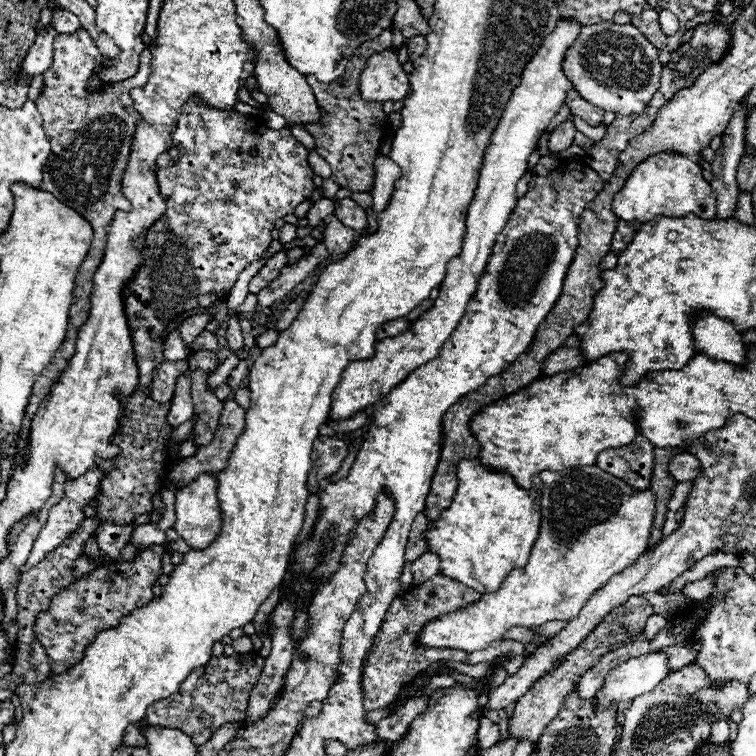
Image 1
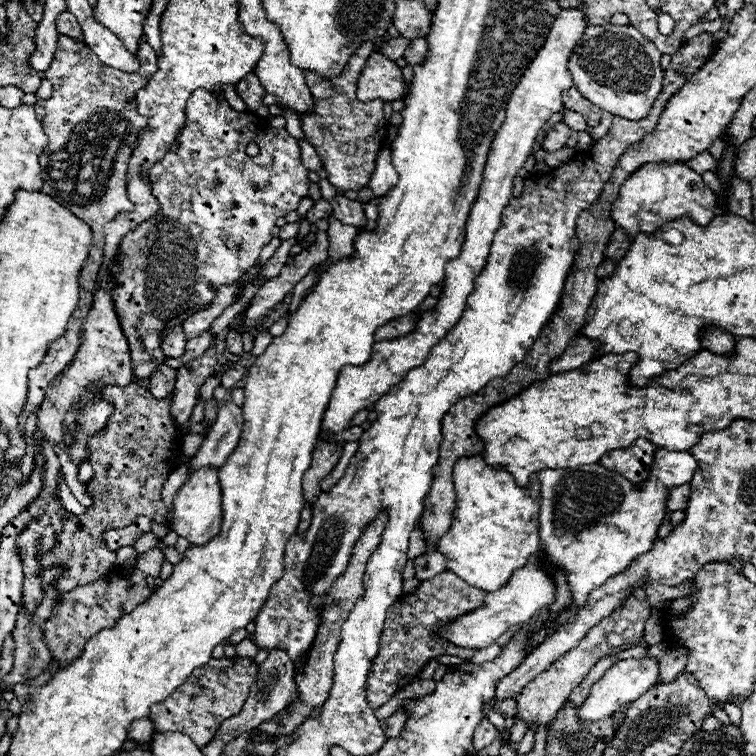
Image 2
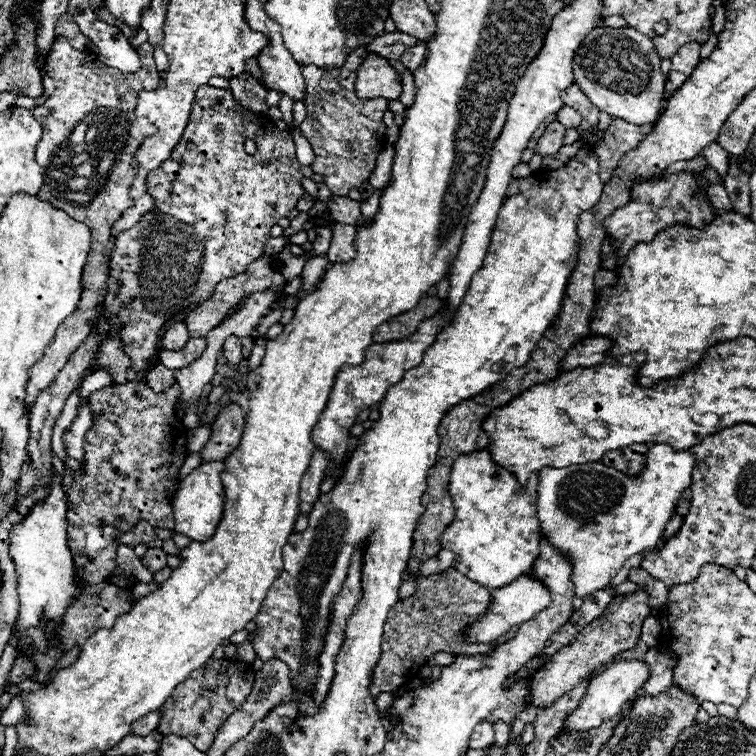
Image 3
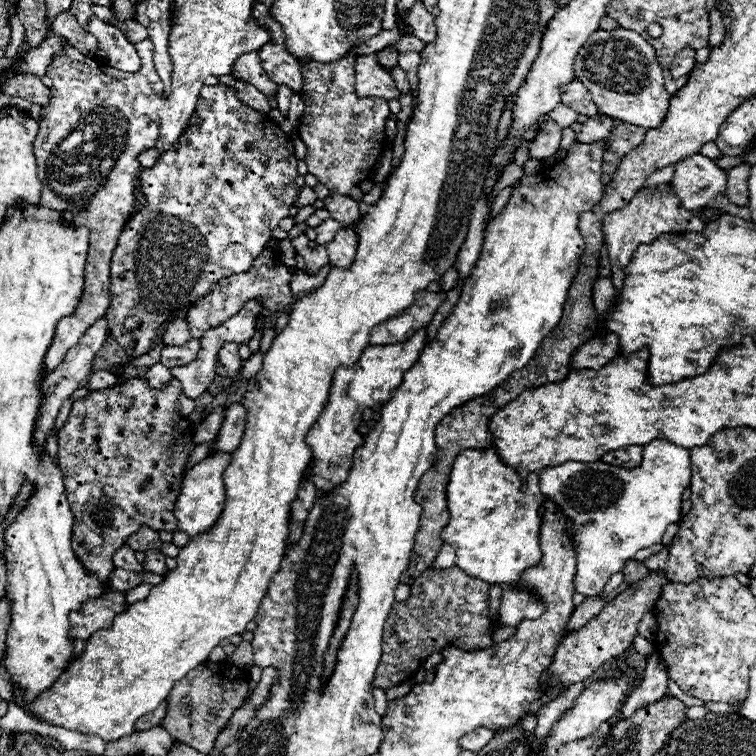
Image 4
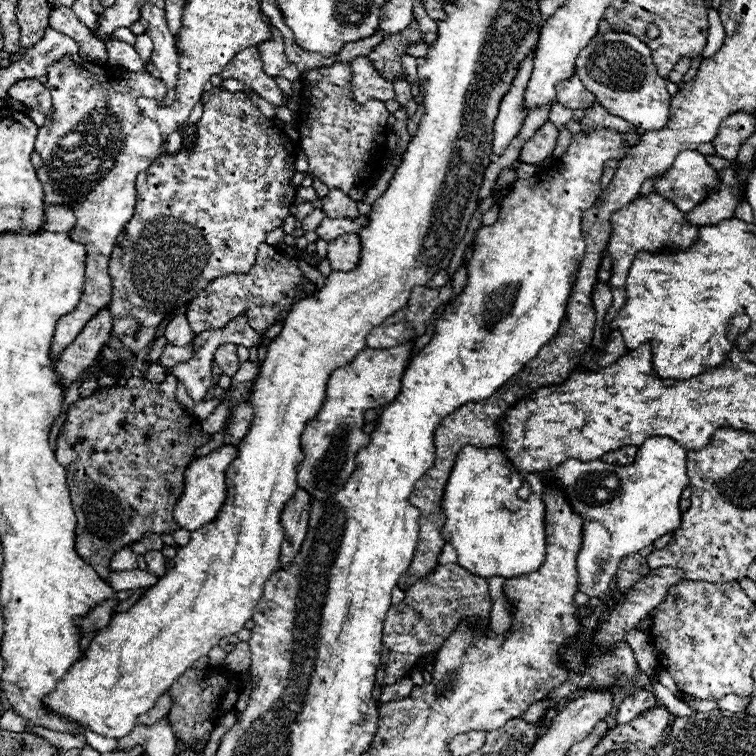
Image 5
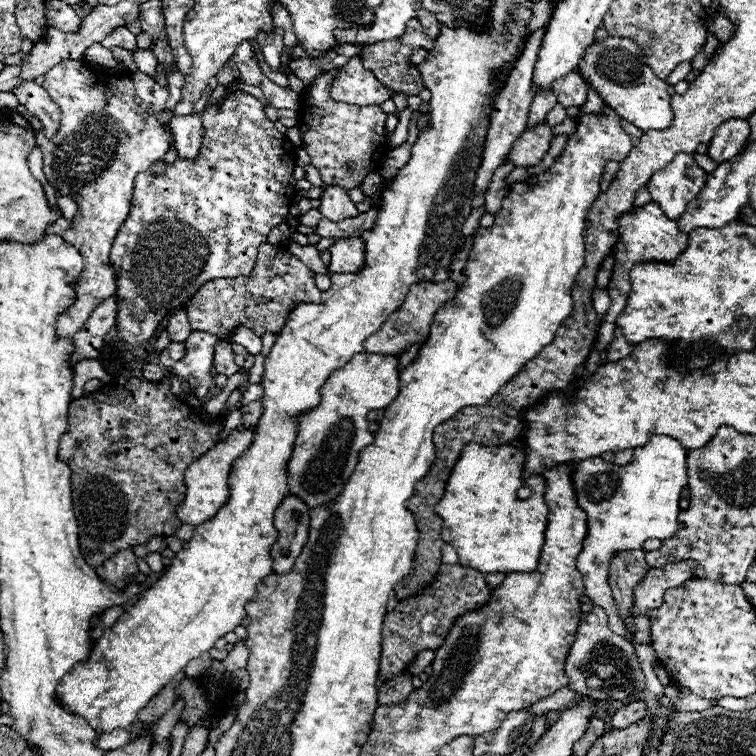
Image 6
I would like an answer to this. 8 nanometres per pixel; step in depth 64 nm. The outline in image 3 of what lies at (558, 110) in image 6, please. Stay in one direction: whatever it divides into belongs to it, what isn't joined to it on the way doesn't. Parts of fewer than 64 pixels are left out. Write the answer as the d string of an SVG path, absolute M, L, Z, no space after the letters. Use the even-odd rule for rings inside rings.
M560 108L560 112L556 114L556 120L560 122L560 124L564 124L566 128L578 128L580 126L580 122L582 122L582 116L578 114L578 112L574 112L574 110L570 110L570 108Z

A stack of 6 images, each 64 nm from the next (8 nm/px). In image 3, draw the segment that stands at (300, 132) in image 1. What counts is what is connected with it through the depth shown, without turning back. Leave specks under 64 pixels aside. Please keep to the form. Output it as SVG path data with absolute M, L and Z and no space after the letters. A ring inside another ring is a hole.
M282 92L282 94L280 94L278 108L280 108L280 112L282 112L282 120L288 124L288 130L292 130L292 98Z

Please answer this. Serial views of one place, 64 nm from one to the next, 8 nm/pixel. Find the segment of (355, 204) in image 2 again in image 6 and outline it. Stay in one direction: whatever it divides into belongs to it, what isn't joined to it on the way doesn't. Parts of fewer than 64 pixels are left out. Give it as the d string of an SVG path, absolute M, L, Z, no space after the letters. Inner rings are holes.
M326 186L324 194L320 196L320 214L332 222L340 222L346 218L354 218L360 212L356 210L354 202L348 198L348 194L338 186Z

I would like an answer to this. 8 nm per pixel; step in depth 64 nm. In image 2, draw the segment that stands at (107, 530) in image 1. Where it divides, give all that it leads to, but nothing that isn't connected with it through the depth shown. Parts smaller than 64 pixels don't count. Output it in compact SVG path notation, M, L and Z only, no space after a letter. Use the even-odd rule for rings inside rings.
M136 518L136 522L124 530L116 530L116 532L108 532L104 536L106 544L110 550L118 550L122 546L134 546L134 542L144 532L150 532L150 520L148 518Z

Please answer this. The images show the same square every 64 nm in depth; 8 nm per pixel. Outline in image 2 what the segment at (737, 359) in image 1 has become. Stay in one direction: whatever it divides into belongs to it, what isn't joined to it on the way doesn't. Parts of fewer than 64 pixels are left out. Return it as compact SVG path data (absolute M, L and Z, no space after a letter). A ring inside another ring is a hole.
M710 330L702 340L704 348L712 350L716 354L730 354L734 348L734 342L736 342L736 338L724 330Z

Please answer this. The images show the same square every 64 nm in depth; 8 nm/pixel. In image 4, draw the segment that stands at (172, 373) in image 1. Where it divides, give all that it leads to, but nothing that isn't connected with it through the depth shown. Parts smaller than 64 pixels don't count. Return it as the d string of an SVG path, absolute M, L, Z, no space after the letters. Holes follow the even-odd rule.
M154 364L154 366L150 366L146 370L146 380L148 380L148 384L152 388L162 388L164 384L168 384L170 378L172 378L170 370L166 366L162 366L162 364Z

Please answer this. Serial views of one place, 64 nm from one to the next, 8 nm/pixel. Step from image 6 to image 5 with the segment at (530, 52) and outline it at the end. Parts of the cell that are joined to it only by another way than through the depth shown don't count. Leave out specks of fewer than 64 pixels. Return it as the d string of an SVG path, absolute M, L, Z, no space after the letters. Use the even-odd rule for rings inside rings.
M534 52L528 54L528 60L520 64L516 72L516 80L512 80L512 90L504 94L504 100L500 102L500 112L494 122L492 132L492 154L502 156L508 144L518 136L524 118L526 118L526 106L524 106L524 92L530 80L530 72L534 66Z

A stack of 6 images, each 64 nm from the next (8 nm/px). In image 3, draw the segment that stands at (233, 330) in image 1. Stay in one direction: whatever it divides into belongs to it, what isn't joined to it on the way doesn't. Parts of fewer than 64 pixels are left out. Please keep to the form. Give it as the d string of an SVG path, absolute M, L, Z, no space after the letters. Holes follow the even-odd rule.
M230 336L230 338L224 342L224 358L226 358L226 362L230 362L230 364L240 364L242 352L240 352L240 340L238 340L236 336Z

